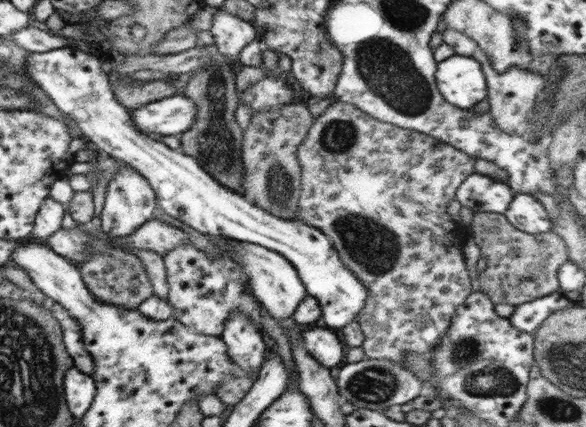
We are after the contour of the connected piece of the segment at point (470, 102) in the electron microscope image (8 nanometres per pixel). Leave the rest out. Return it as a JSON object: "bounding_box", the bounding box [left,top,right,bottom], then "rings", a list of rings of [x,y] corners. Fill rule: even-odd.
{"bounding_box":[435,53,488,111],"rings":[[[455,53],[438,62],[435,80],[442,98],[464,110],[469,111],[488,97],[484,72],[473,57]]]}

